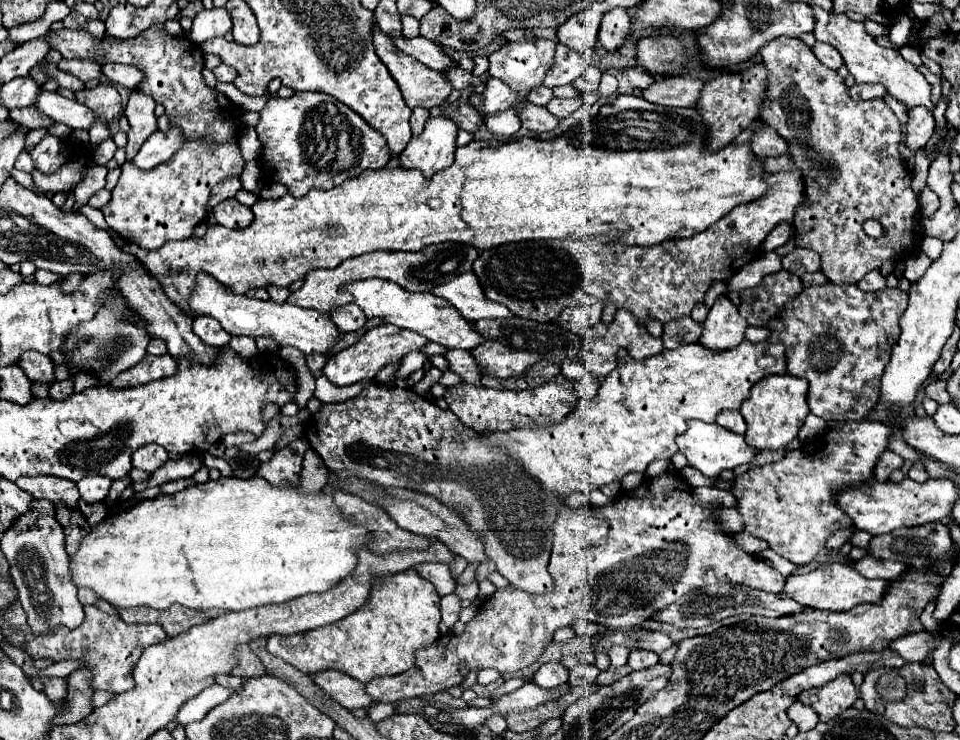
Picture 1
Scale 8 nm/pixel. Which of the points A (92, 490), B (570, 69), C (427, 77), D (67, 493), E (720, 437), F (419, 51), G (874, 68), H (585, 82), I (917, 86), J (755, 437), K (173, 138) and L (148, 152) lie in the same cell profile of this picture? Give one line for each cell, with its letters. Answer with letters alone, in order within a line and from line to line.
A
B
C
D
E
F
G I
H
J
K L

